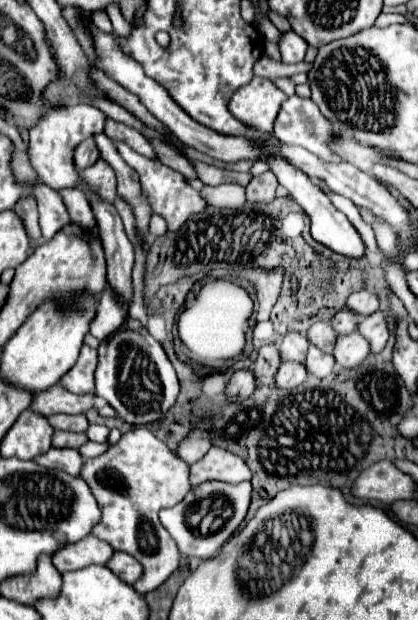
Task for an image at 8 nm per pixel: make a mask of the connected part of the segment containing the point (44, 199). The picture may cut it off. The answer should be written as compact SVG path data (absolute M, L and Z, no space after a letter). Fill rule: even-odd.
M42 182L32 190L38 200L38 212L40 212L40 230L44 240L52 240L56 232L60 232L64 226L70 224L70 216L66 212L66 206L56 190L44 186Z

